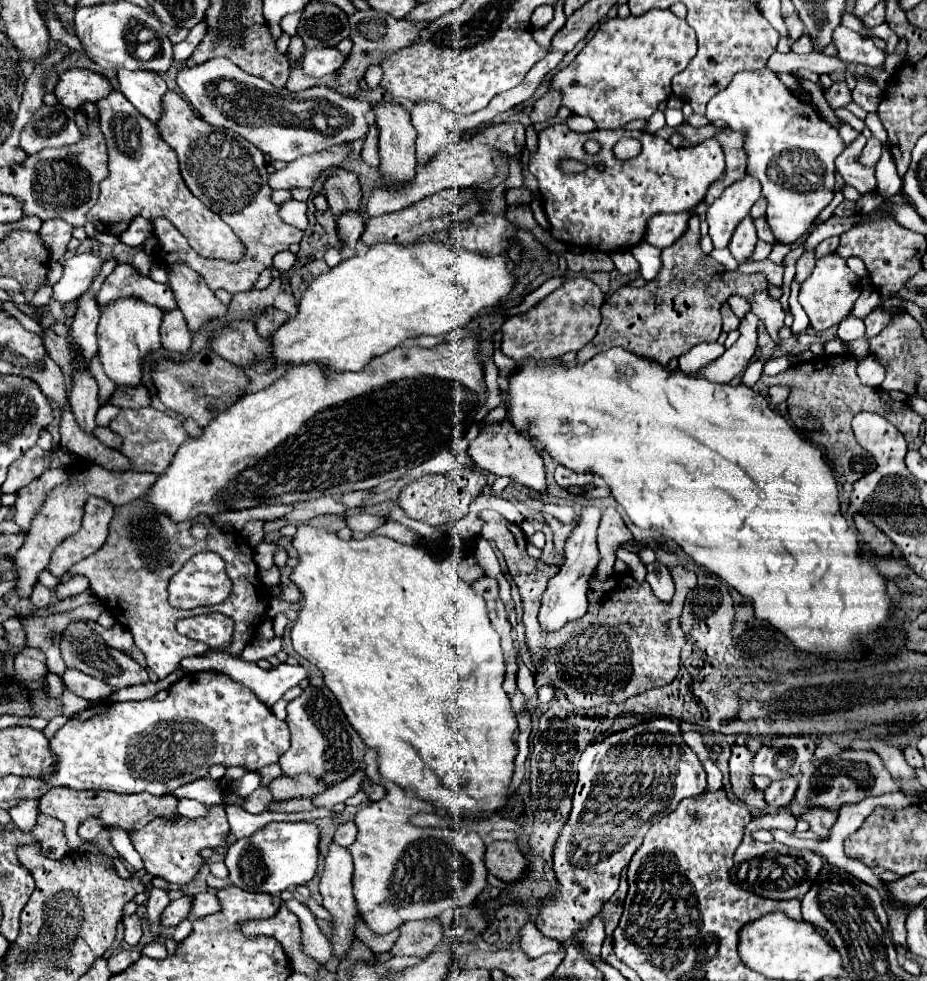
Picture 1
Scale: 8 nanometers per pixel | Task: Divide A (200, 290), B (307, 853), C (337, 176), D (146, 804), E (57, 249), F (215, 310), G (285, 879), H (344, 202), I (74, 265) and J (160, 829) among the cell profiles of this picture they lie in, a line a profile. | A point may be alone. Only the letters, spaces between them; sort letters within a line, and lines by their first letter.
A F
B G
C H
D
E
I
J

